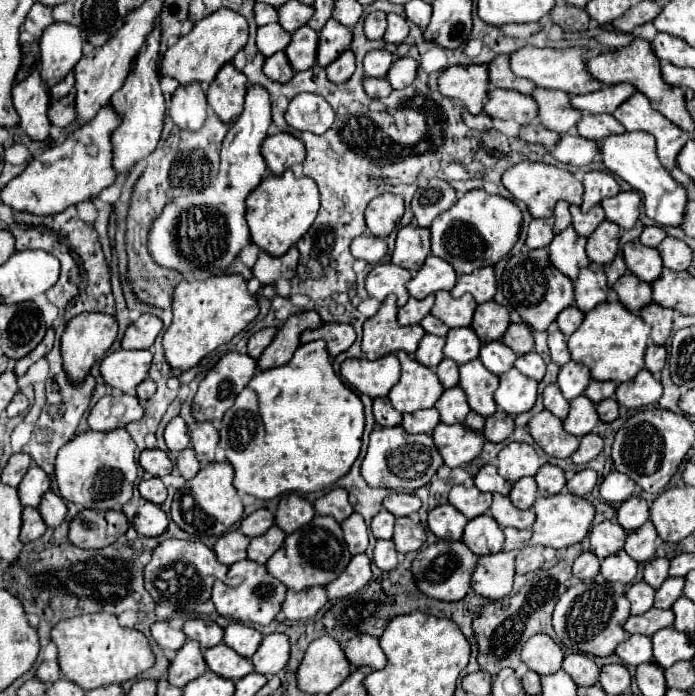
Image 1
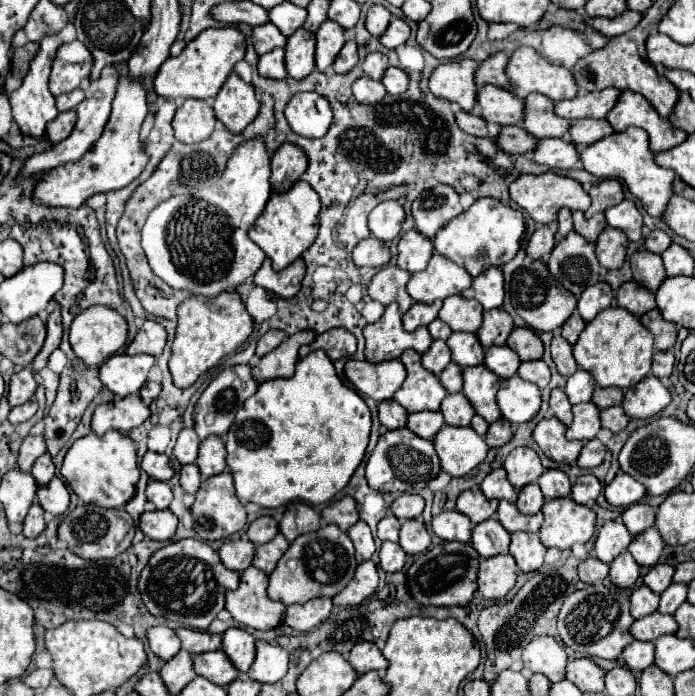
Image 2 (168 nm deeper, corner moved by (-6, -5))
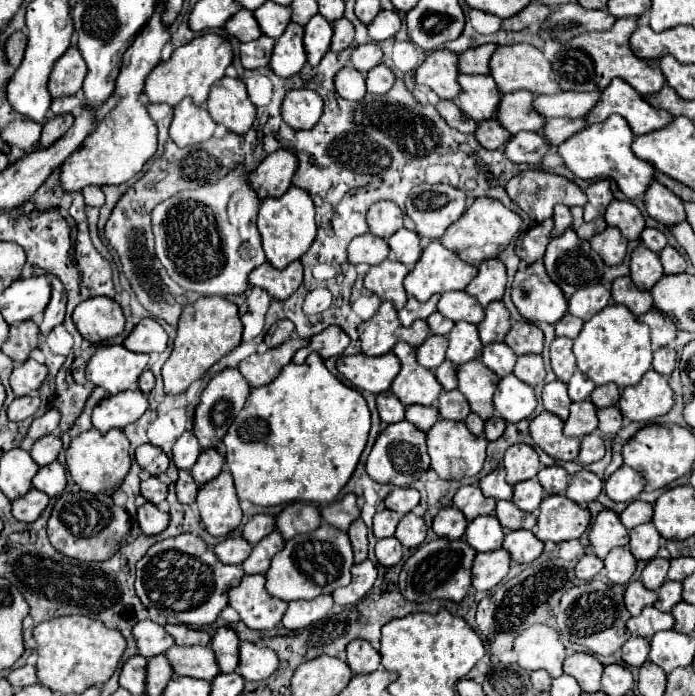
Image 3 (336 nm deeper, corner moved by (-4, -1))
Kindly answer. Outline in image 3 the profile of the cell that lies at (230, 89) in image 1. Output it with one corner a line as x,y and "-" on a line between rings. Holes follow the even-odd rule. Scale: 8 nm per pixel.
238,78
218,80
206,104
216,124
224,124
234,134
246,134
256,118
256,108
246,94
244,82

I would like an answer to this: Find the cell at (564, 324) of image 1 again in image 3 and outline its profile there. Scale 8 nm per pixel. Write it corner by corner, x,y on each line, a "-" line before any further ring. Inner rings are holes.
566,314
562,320
558,320
554,324
556,336
566,336
566,338
576,338
580,334
582,326
584,326
584,322
578,320
578,318
574,318
572,314

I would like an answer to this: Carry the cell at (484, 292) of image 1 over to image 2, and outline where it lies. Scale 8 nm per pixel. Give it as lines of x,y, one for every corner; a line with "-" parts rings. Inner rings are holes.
488,268
472,280
472,286
462,292
464,298
474,298
482,304
484,310
502,306
504,298
504,278
500,268

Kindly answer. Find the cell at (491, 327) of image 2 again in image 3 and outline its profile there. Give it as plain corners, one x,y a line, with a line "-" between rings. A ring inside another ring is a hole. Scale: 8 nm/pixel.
502,300
490,302
486,306
486,318
478,324
482,344
504,342
506,332
510,330
510,326
512,326
512,320
510,320
510,314
508,314
504,302

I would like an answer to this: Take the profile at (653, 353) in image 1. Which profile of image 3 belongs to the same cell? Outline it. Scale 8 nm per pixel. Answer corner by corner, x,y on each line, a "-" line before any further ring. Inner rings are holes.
664,346
664,348
658,348
654,352
654,362
652,362
654,370
658,370
662,376
670,376
676,368
676,350
672,346

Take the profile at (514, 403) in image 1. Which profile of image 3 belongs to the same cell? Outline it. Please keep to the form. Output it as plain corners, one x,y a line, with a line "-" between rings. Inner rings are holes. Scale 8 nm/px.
514,374
500,380
496,394
494,394
494,408
500,418
506,422
520,422
532,416
536,408
534,390
518,380

